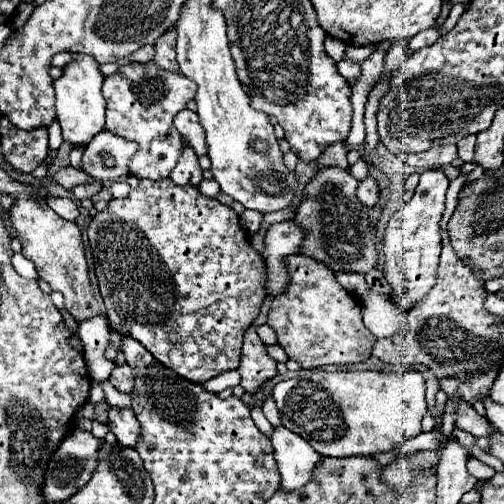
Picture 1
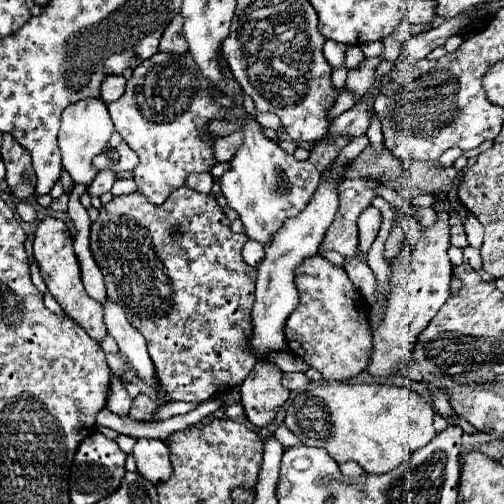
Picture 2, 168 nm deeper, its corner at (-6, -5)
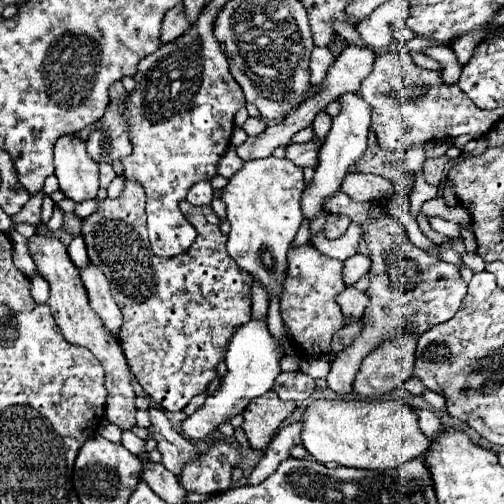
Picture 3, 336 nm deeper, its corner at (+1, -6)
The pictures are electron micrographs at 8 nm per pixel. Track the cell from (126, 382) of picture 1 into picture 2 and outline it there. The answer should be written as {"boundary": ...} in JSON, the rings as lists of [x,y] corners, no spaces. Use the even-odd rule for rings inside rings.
{"boundary":[[[141,393],[139,397],[133,399],[133,407],[129,411],[129,417],[135,419],[135,421],[149,421],[149,423],[153,423],[157,409],[159,409],[159,403]]]}

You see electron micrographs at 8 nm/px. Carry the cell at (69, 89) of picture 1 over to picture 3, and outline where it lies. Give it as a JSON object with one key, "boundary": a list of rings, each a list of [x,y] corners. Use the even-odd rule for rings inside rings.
{"boundary":[[[60,136],[54,144],[54,166],[60,190],[66,198],[80,202],[96,198],[98,192],[98,164],[88,158],[86,142],[72,136]]]}

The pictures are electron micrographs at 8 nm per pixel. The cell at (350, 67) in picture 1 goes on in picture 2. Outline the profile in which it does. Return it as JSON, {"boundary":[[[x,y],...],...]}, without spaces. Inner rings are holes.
{"boundary":[[[343,89],[343,91],[341,91],[341,95],[337,97],[337,101],[333,103],[333,107],[329,109],[328,119],[332,121],[334,118],[347,111],[347,109],[351,109],[351,105],[353,105],[353,103],[355,103],[355,101],[353,101],[353,95],[351,95],[347,89]]]}

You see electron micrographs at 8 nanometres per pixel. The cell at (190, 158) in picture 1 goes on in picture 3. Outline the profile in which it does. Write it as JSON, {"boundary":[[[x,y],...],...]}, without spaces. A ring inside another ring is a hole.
{"boundary":[[[196,182],[196,184],[188,190],[188,196],[186,196],[186,200],[188,200],[190,204],[196,204],[196,206],[210,204],[212,198],[214,198],[214,192],[212,192],[210,182]]]}

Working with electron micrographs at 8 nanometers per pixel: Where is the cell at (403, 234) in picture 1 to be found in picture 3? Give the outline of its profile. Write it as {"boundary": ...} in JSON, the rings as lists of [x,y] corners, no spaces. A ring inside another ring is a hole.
{"boundary":[[[406,334],[406,336],[398,336],[398,338],[388,338],[382,340],[364,360],[362,366],[356,374],[354,380],[354,390],[366,398],[376,398],[382,396],[386,392],[390,392],[392,388],[400,386],[404,380],[408,380],[412,376],[412,366],[414,366],[414,350],[416,350],[416,334]]]}

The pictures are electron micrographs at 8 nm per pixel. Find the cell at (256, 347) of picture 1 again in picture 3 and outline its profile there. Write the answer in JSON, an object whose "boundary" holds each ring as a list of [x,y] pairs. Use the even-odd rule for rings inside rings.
{"boundary":[[[268,390],[264,396],[252,400],[252,404],[248,404],[248,410],[242,412],[242,428],[248,436],[250,446],[264,450],[270,444],[276,428],[292,414],[294,406],[294,402],[280,400],[274,390]]]}

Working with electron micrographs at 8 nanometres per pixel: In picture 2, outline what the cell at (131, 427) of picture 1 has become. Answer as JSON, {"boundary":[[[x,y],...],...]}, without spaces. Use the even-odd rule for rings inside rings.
{"boundary":[[[139,439],[133,449],[133,457],[137,461],[137,471],[153,485],[163,483],[173,475],[169,449],[157,439]]]}

